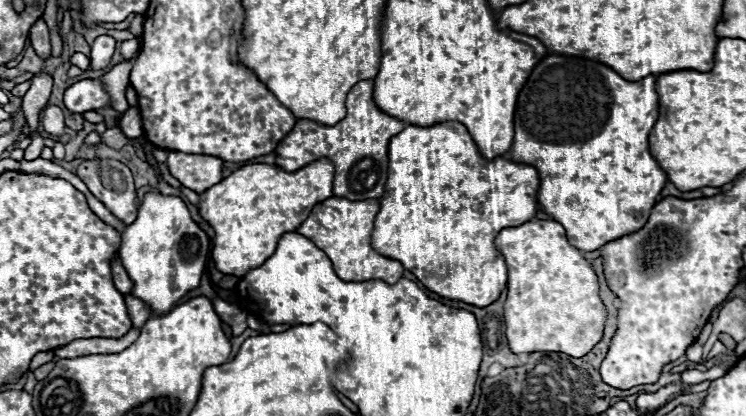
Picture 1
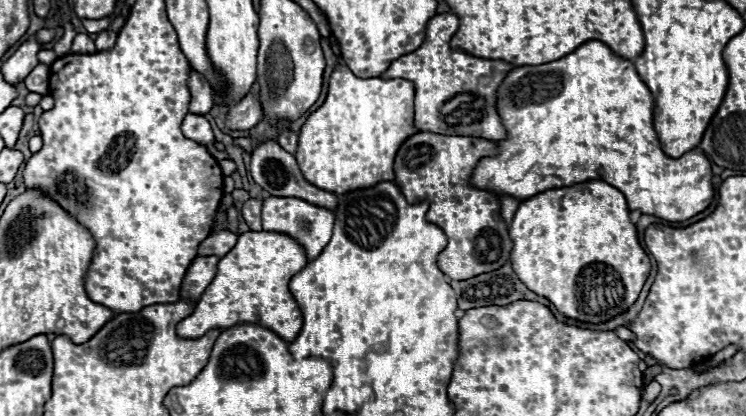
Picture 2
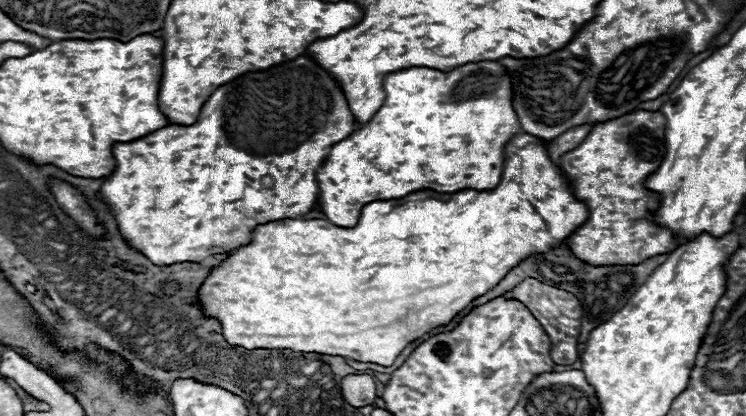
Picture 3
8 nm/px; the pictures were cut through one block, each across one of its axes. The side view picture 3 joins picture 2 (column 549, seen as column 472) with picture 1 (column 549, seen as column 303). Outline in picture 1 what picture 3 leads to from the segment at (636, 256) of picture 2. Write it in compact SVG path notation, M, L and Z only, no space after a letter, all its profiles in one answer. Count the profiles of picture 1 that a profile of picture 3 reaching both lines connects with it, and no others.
M530 220L522 226L504 228L494 240L508 270L508 298L504 304L506 338L512 352L564 352L570 356L588 354L602 338L606 308L598 298L598 278L582 252L568 244L562 224L554 220Z

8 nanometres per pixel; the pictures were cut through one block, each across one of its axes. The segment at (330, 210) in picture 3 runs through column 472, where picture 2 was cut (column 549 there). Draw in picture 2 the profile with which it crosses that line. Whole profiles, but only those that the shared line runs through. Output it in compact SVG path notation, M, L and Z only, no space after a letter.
M596 40L586 42L586 44L578 46L572 54L568 54L568 56L556 60L556 62L550 62L550 64L514 68L506 76L502 86L498 88L498 114L502 116L502 124L504 124L504 128L508 132L508 138L498 142L500 144L500 154L496 158L486 158L486 160L478 162L478 168L474 170L474 176L472 176L474 184L478 184L478 188L490 188L492 192L498 192L500 196L508 194L508 196L514 196L518 200L528 200L528 198L544 192L544 190L572 186L572 184L578 184L578 182L584 182L584 180L604 180L610 186L618 188L626 196L626 202L628 202L630 210L640 210L642 214L658 216L658 218L668 220L668 222L688 220L690 216L696 216L696 214L704 212L714 202L714 194L716 194L714 186L712 186L712 176L714 174L712 174L712 164L706 158L706 154L702 150L694 148L694 150L686 152L680 158L670 158L670 156L666 156L662 152L658 136L656 136L656 130L654 130L654 96L652 96L650 88L638 76L636 66L632 64L632 60L626 60L626 58L620 58L620 56L612 54L612 50L606 44L602 44L602 42L596 42Z

